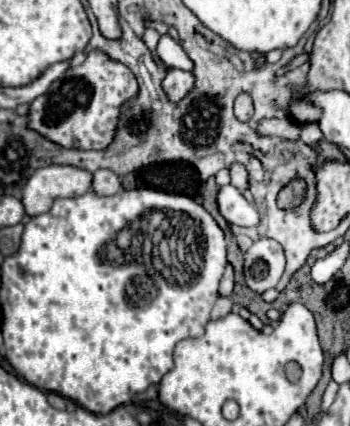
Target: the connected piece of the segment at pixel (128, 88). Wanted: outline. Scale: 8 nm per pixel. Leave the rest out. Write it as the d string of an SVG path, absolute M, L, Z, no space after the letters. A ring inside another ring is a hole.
M94 50L82 64L72 66L32 102L30 128L46 134L46 138L64 148L102 150L114 138L120 106L124 100L134 98L134 94L138 94L138 84L130 68L110 60L104 52Z

